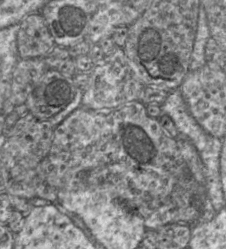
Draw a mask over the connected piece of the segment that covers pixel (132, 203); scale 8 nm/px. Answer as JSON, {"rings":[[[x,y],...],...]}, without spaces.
{"rings":[[[133,101],[111,110],[91,110],[80,107],[54,128],[48,155],[38,164],[30,183],[37,198],[58,202],[61,190],[78,186],[108,188],[132,211],[139,214],[147,229],[158,230],[169,223],[194,224],[205,206],[205,191],[191,174],[175,138],[169,136],[157,118],[147,114],[146,105]]]}

